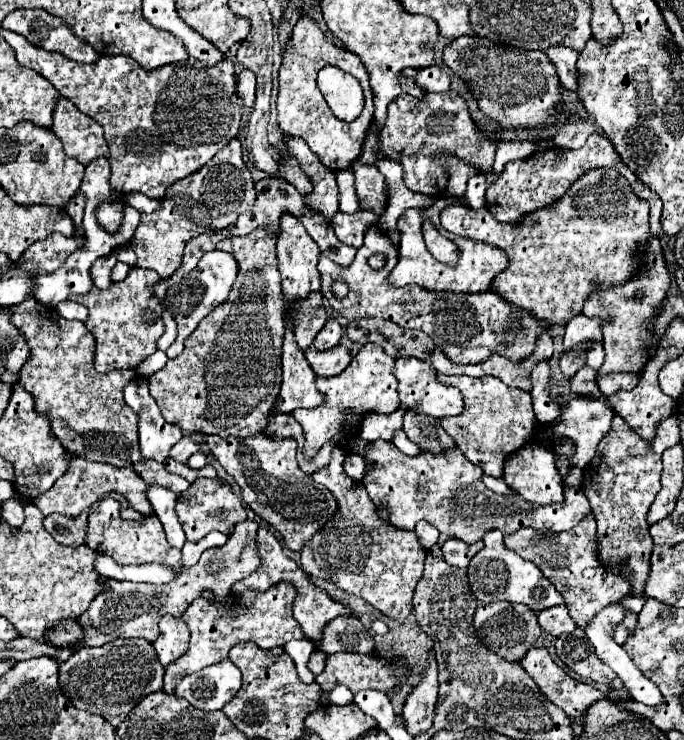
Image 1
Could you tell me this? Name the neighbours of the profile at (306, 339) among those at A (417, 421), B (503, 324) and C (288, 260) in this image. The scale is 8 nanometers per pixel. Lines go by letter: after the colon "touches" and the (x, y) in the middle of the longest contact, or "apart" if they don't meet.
A: apart
B: touches (323, 297)
C: touches (307, 296)

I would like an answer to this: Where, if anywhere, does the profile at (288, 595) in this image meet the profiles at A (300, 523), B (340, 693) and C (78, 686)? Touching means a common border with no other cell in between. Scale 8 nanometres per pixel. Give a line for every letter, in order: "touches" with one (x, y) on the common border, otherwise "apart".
A: apart
B: apart
C: touches (162, 678)

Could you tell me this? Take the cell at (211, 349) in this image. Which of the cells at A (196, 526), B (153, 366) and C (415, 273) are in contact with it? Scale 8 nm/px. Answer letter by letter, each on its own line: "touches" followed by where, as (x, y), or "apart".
A: apart
B: touches (160, 369)
C: apart

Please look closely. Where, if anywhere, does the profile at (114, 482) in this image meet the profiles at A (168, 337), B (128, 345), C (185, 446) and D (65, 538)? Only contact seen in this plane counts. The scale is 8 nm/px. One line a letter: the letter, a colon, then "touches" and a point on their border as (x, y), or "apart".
A: apart
B: apart
C: apart
D: touches (66, 515)

